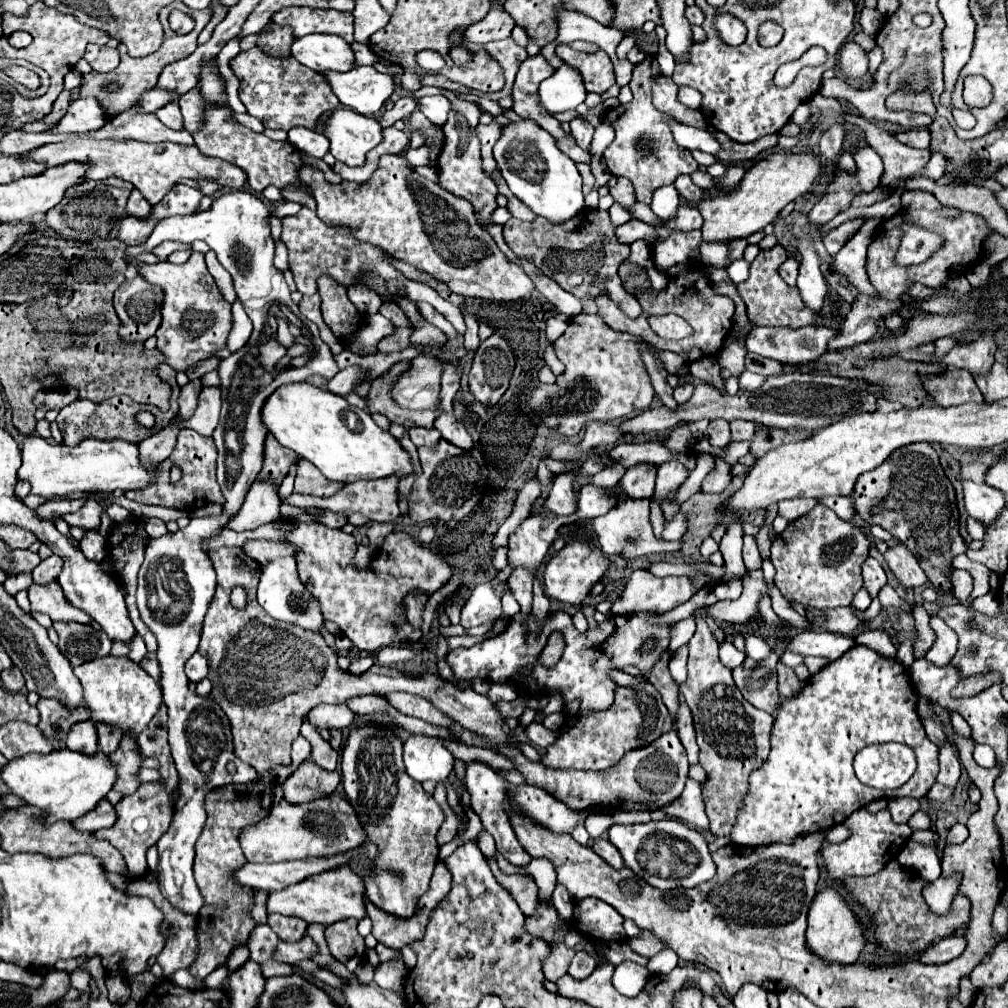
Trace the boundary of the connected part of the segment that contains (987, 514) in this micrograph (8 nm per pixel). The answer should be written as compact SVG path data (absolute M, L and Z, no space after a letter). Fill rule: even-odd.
M963 480L963 492L969 516L981 520L985 526L989 526L1005 508L1005 496L997 488L991 488L987 484Z

